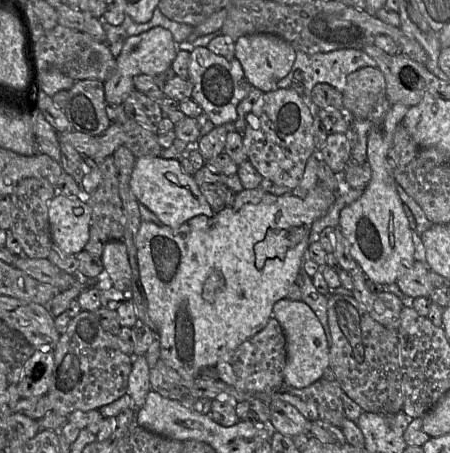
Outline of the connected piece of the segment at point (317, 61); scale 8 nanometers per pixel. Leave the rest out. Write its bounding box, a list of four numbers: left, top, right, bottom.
[290,49,377,102]

